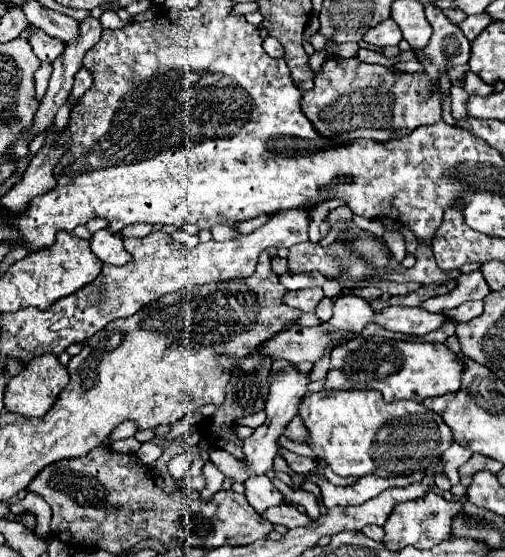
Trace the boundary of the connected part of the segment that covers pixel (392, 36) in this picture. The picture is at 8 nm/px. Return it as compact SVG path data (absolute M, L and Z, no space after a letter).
M392 19L382 21L380 25L372 27L366 35L364 41L376 47L388 47L388 45L398 45L402 41L402 33L398 29L398 25Z

